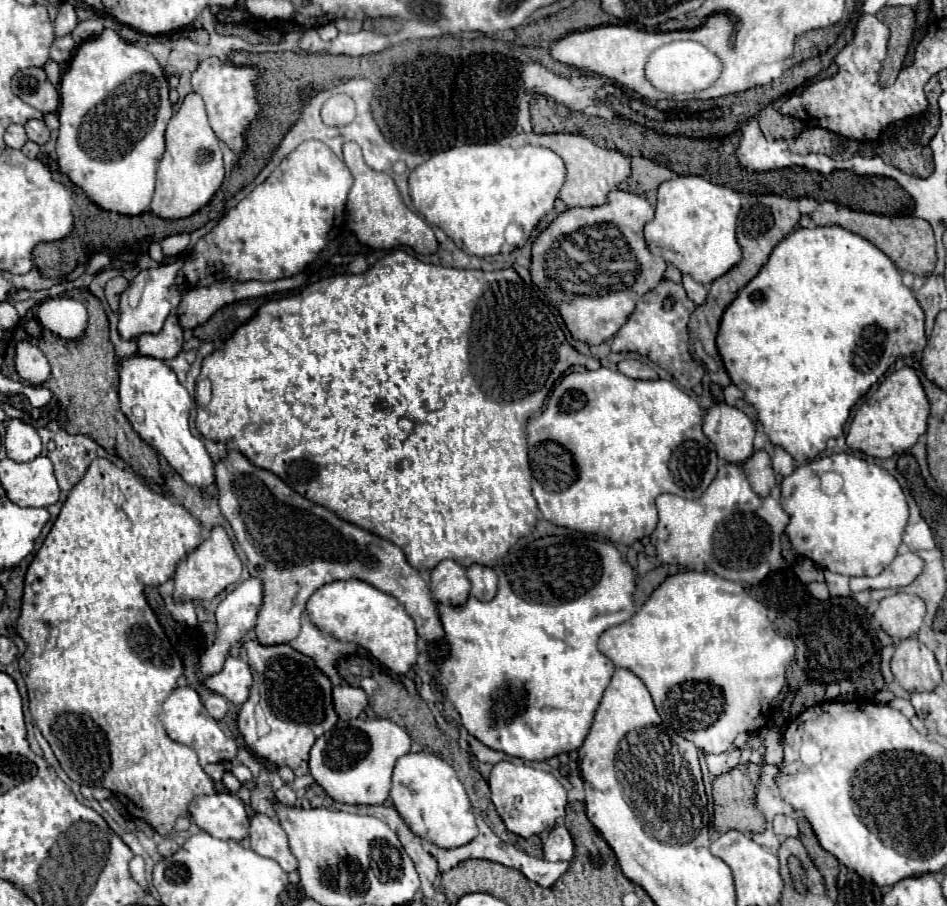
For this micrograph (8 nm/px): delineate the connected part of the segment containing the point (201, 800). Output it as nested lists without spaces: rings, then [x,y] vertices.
[[[215,792],[211,796],[197,796],[189,804],[189,814],[191,820],[207,834],[219,840],[245,840],[249,836],[249,818],[245,812],[245,804],[241,802],[239,796],[229,794],[229,792]]]

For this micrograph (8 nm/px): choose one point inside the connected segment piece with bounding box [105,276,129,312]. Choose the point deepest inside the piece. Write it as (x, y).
(114, 287)

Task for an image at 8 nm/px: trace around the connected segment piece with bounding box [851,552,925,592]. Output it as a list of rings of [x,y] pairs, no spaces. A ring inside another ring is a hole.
[[[899,554],[879,576],[859,576],[851,578],[851,590],[879,590],[879,588],[901,588],[909,586],[921,572],[923,572],[925,562],[913,554]]]

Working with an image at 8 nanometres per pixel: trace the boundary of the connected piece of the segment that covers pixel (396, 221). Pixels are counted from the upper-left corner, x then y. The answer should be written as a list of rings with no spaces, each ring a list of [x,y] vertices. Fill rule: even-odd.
[[[355,142],[343,144],[343,156],[347,168],[355,178],[355,184],[347,198],[347,216],[351,220],[349,228],[355,232],[357,240],[371,248],[391,250],[397,246],[409,246],[419,254],[433,254],[437,250],[437,240],[431,226],[405,206],[393,178],[385,172],[375,172],[369,168],[361,156],[361,148]]]

